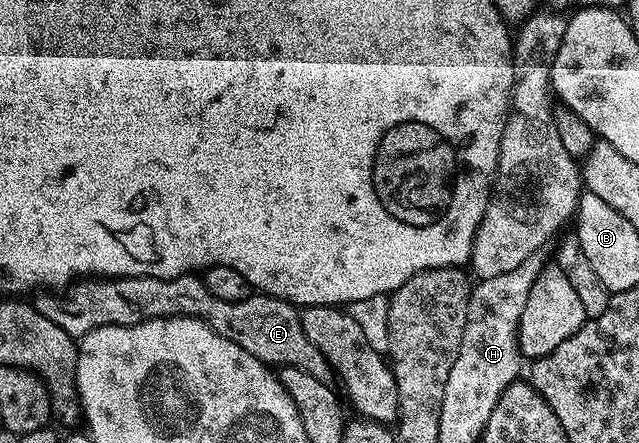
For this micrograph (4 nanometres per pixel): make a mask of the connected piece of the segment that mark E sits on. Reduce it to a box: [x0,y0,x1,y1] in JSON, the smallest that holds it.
[34,273,330,379]

